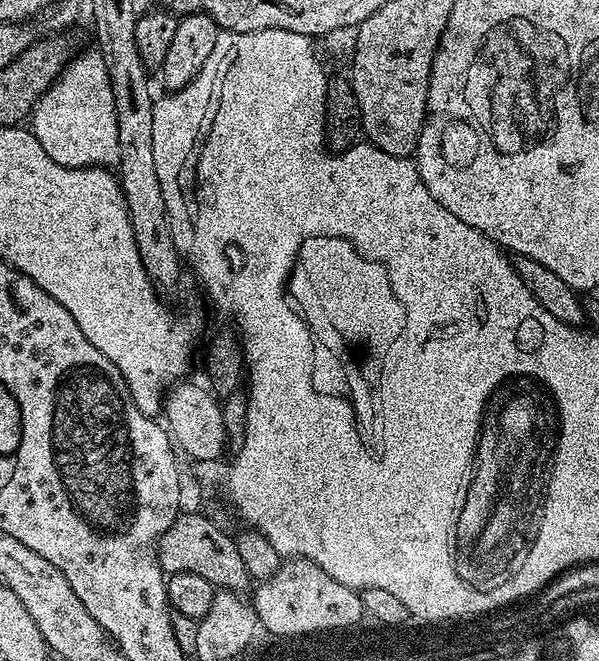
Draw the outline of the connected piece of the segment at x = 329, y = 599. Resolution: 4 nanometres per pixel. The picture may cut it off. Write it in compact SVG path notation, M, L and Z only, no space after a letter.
M299 558L281 563L280 568L268 580L255 585L254 607L259 627L273 632L273 637L312 636L315 632L332 632L335 628L348 628L365 619L364 604L360 592L348 588L342 582L332 580L322 566L312 560Z

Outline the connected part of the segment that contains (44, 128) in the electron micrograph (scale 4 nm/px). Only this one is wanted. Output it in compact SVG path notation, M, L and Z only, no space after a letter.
M81 51L57 80L41 94L32 109L30 130L42 142L42 150L67 168L108 166L117 159L118 122L114 110L114 94L104 65L104 53Z

